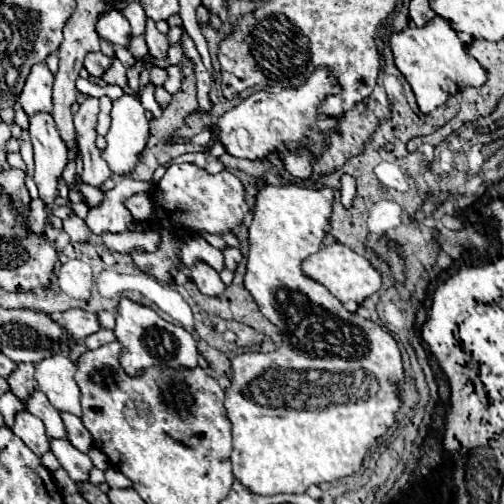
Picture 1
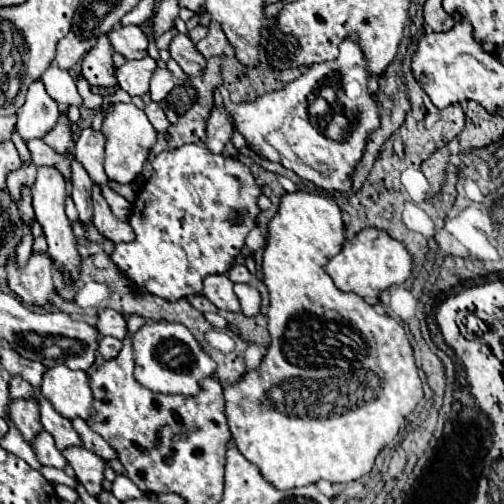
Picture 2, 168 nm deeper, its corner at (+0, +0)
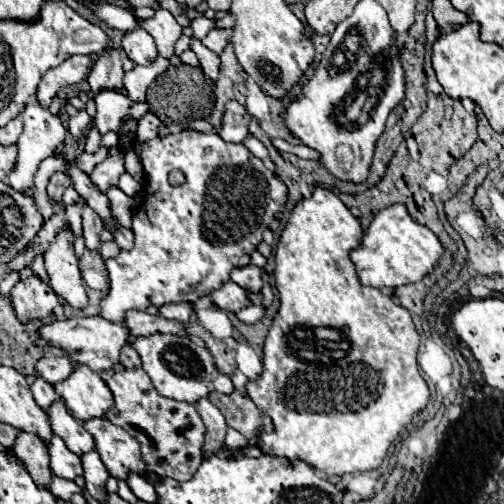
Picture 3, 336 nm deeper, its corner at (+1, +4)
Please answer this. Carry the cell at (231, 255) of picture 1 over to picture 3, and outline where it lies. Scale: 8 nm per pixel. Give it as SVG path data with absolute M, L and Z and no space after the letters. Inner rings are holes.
M254 264L244 266L244 268L236 268L230 278L232 278L232 282L236 282L238 286L242 286L244 290L248 290L252 294L262 292L262 286L264 286L262 270L258 266L254 266Z

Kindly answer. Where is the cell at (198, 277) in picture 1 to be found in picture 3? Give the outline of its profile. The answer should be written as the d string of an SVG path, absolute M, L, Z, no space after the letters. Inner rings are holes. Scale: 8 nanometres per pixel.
M226 282L222 288L214 290L210 296L212 296L212 300L214 300L214 304L218 308L228 310L228 312L234 312L234 314L238 310L242 310L242 308L246 308L246 306L252 304L250 298L248 298L248 294L246 294L246 290L242 290L234 282Z

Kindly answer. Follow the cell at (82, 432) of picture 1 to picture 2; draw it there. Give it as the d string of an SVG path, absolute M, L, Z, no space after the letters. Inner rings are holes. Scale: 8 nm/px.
M71 420L71 424L73 424L75 432L79 432L81 442L83 442L83 446L85 446L87 450L91 450L93 454L97 454L97 456L103 458L103 460L113 460L113 458L115 458L115 450L113 450L99 434L95 434L95 432L87 426L85 420Z

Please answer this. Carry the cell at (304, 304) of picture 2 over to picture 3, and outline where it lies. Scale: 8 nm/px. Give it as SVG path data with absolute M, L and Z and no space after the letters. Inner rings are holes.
M316 188L312 198L308 200L300 200L294 210L292 216L280 236L278 248L276 248L276 268L274 268L274 276L276 276L276 290L280 294L280 310L274 316L274 322L268 330L266 342L264 342L264 372L260 374L258 380L248 382L248 396L252 398L252 402L258 406L258 410L262 414L268 414L274 420L276 430L270 434L262 434L260 436L260 448L266 454L276 454L276 456L286 456L286 458L300 458L304 462L308 462L310 466L334 476L342 476L348 472L368 472L374 470L382 464L382 460L386 458L386 452L390 448L390 444L396 440L396 436L400 434L400 430L412 422L414 414L418 414L420 410L426 408L428 398L430 398L430 390L426 380L420 376L418 372L418 364L416 364L416 352L418 352L418 344L420 344L420 336L416 332L416 326L412 322L412 316L406 308L402 308L400 304L396 304L390 296L382 294L378 288L372 286L364 286L358 280L354 262L350 260L350 252L354 248L358 248L358 244L362 242L362 226L360 220L348 210L348 206L332 192L326 188Z

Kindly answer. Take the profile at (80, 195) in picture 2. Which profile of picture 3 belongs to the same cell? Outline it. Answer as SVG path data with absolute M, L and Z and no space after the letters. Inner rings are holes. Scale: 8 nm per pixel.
M86 206L84 212L82 212L82 226L84 226L86 248L96 250L100 246L100 232L104 230L104 224L102 224L98 214L90 206Z

